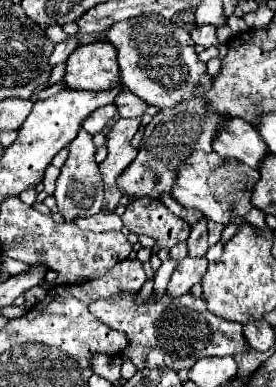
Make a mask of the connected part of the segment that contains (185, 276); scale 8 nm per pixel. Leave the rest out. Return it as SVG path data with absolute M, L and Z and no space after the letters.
M184 258L176 266L176 270L174 270L174 274L172 274L170 282L168 282L166 292L172 298L188 294L190 288L202 280L202 276L206 272L206 266L208 266L206 258Z

